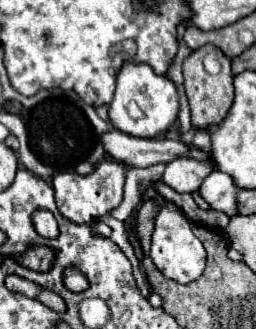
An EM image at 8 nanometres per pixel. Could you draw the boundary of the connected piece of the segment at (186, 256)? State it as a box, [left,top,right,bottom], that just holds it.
[142,182,206,284]

